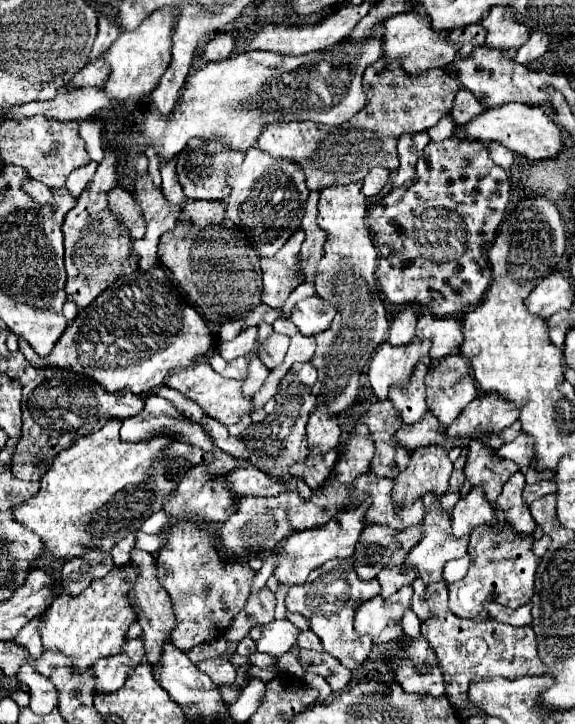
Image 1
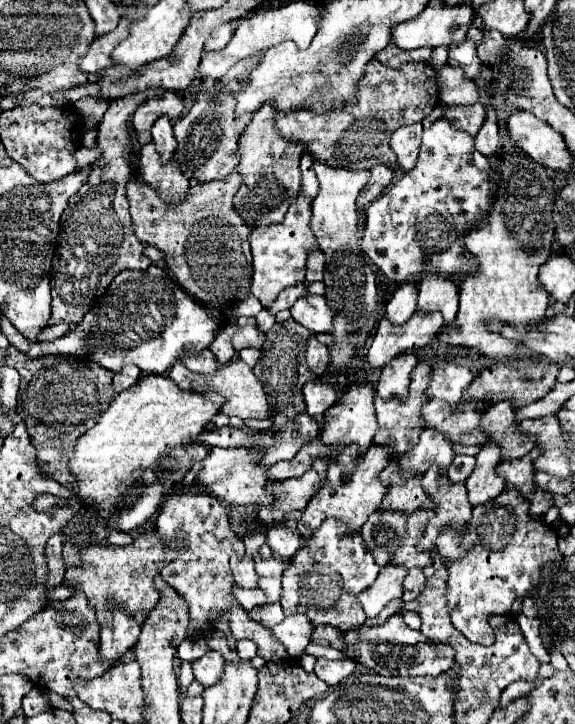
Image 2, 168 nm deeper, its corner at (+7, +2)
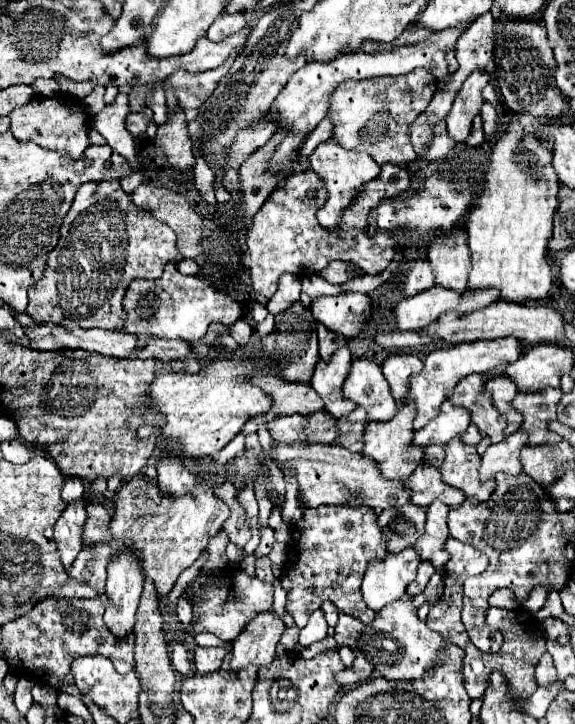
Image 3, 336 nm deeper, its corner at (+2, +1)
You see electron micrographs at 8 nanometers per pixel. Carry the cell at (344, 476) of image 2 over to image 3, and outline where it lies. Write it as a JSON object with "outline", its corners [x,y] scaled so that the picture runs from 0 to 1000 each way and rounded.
{"outline":[[[710,552],[710,555],[692,561],[692,569],[682,580],[675,580],[675,583],[643,583],[640,591],[637,591],[637,599],[633,599],[637,616],[633,616],[630,624],[647,630],[657,638],[668,660],[675,660],[675,663],[710,663],[717,649],[734,638],[737,624],[734,624],[734,619],[720,616],[720,610],[717,610],[720,575],[723,575],[720,555]]]}

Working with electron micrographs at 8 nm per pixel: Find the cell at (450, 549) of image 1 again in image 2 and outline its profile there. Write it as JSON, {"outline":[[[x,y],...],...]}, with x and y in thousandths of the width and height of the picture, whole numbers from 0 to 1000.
{"outline":[[[746,648],[736,656],[736,678],[760,695],[757,711],[746,717],[736,742],[725,750],[729,761],[753,761],[763,733],[770,728],[788,728],[788,733],[802,733],[802,728],[819,717],[819,698],[812,698],[809,667],[784,667],[777,656],[757,653]]]}

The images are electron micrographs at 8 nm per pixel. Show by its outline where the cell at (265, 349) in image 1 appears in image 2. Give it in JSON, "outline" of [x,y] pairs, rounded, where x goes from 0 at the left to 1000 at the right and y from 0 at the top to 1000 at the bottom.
{"outline":[[[430,449],[423,454],[416,454],[409,460],[409,468],[405,468],[405,479],[409,485],[419,485],[426,479],[443,479],[443,482],[454,482],[461,474],[461,460],[450,460],[447,452],[440,449]]]}

